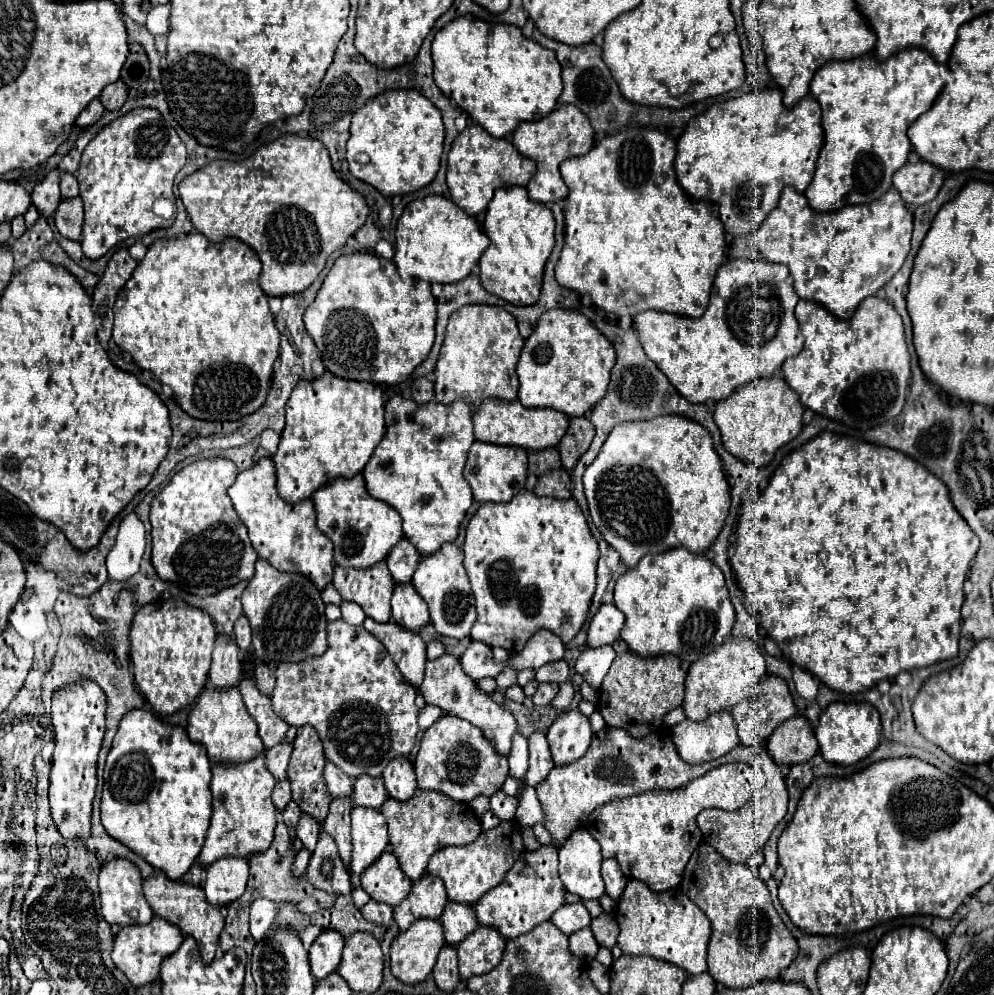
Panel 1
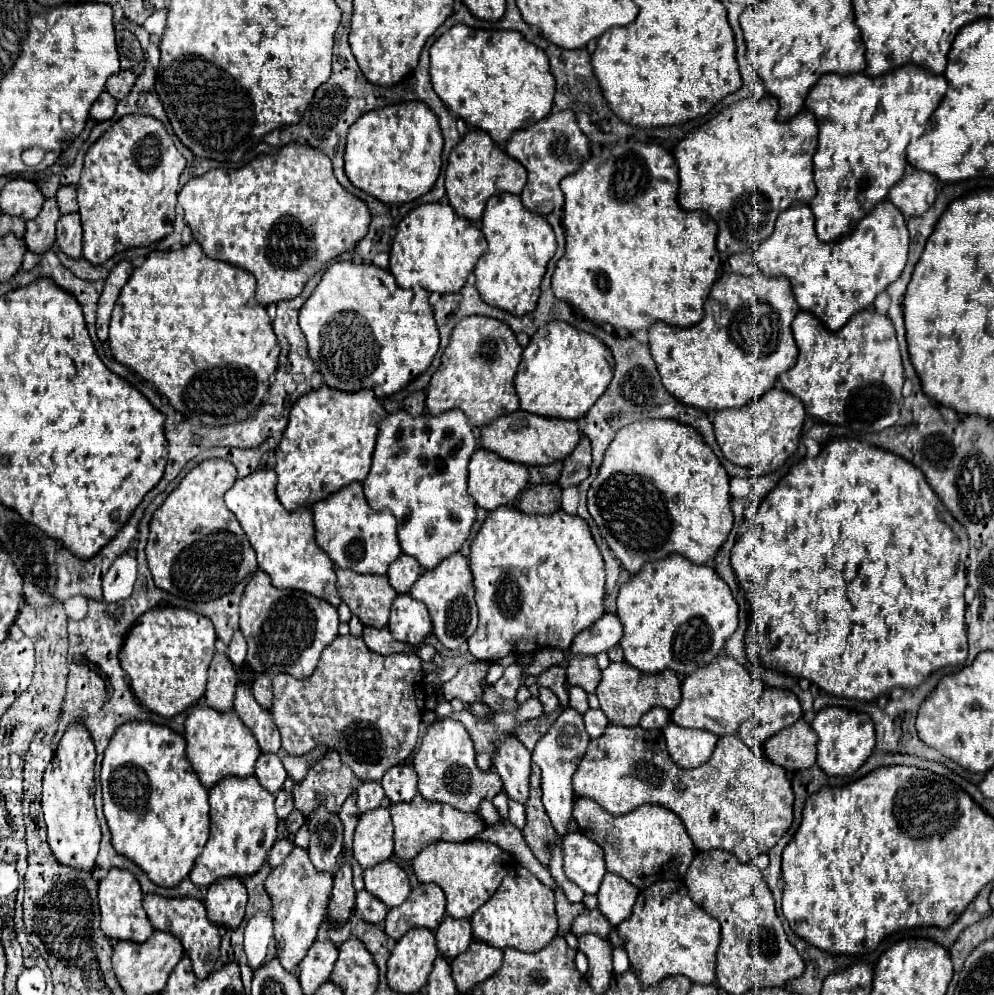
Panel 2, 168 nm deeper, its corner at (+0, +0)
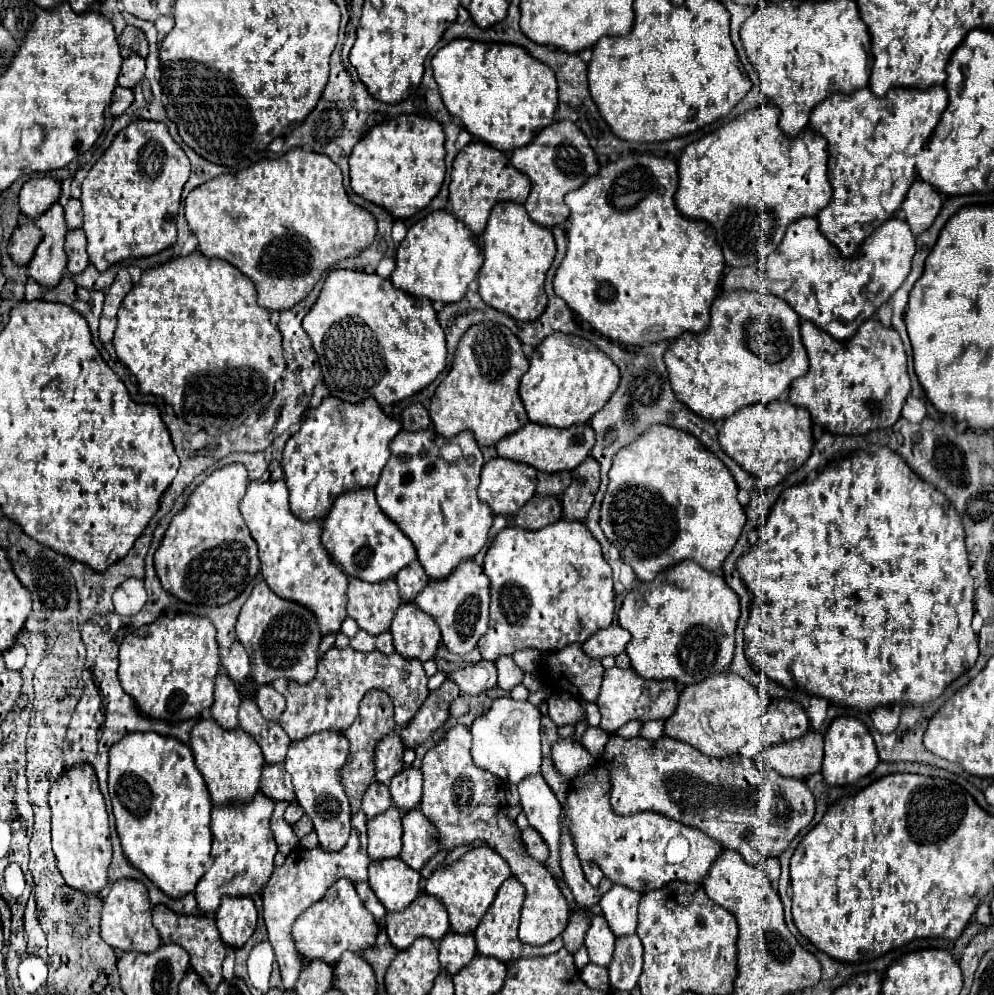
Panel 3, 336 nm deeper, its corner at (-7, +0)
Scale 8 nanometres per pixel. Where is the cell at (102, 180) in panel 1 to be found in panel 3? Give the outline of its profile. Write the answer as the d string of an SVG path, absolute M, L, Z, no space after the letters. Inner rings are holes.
M137 120L123 128L103 156L95 162L83 182L83 230L87 234L87 254L90 263L99 270L107 270L125 258L143 258L157 254L177 242L177 214L181 206L181 192L189 178L191 164L181 146L171 138L163 122Z

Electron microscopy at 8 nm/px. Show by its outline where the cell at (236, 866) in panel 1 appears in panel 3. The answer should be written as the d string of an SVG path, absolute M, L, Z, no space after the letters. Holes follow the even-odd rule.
M223 896L215 920L223 942L237 948L251 938L257 924L257 910L249 896Z

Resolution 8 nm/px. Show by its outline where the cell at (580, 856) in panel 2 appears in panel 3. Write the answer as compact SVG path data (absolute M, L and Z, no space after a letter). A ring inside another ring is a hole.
M583 862L583 872L585 872L585 878L591 886L599 886L599 882L603 880L603 872L601 868L595 864L595 862Z

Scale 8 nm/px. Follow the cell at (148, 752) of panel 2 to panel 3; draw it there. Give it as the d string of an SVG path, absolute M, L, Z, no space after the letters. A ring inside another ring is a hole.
M131 732L131 734L123 736L123 740L119 740L119 744L115 744L115 748L111 748L111 752L109 752L109 794L111 794L113 814L115 814L115 822L117 822L117 834L121 838L121 848L123 848L123 854L127 856L127 860L131 860L131 864L135 868L139 868L167 896L181 898L181 896L193 892L195 884L199 882L199 878L205 874L205 870L213 862L211 856L209 856L211 840L213 840L213 834L211 834L211 808L213 808L213 804L211 804L211 798L209 798L209 790L205 786L205 780L195 766L191 748L187 744L183 744L181 740L173 738L173 736L163 736L163 734L157 734L157 732Z

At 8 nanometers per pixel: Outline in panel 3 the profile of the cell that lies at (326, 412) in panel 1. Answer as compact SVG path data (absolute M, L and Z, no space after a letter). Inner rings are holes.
M335 396L323 398L323 402L317 408L311 408L307 412L307 418L301 422L301 430L287 440L283 450L283 474L289 490L291 512L301 520L313 520L313 518L323 520L339 494L357 488L373 488L379 480L381 470L389 460L391 454L389 444L399 430L401 424L389 418L375 402L375 398L367 398L365 402L359 404L343 402L341 408L337 408Z

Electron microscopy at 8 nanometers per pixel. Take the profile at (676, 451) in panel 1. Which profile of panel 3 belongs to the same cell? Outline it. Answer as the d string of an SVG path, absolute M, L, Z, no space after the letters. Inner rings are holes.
M655 424L615 454L609 470L609 486L601 502L601 528L607 540L619 548L623 562L635 570L639 580L649 582L659 570L681 560L693 560L711 572L719 570L733 550L743 524L745 512L737 500L737 484L731 472L715 454L707 452L695 436L667 424Z

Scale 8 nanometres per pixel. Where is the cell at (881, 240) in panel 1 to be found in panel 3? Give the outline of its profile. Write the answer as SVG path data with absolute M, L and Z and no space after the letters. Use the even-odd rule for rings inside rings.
M893 216L885 220L863 244L859 254L845 258L821 234L817 218L799 218L787 226L779 248L765 262L765 278L771 294L783 298L803 318L811 320L835 340L847 340L859 324L871 318L877 308L903 284L915 254L915 238L907 222Z

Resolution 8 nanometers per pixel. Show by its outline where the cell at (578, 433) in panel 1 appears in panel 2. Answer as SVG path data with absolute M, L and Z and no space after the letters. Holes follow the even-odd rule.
M582 436L580 444L576 450L564 460L564 470L560 474L558 486L568 488L568 486L578 486L584 478L590 474L590 464L592 464L592 450L588 444L588 438Z

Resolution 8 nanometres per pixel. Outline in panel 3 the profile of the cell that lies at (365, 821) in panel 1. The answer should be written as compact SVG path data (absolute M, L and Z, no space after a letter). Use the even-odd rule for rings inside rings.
M391 806L383 814L367 822L369 846L367 854L371 860L397 858L401 852L401 812Z

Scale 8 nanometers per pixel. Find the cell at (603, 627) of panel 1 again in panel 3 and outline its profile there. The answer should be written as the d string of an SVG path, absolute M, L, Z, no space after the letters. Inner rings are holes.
M609 626L599 632L595 632L585 644L583 650L591 658L605 658L605 656L617 656L625 650L629 642L629 632L621 626Z

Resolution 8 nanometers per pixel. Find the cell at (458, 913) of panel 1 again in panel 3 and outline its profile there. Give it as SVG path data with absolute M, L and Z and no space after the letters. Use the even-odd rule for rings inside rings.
M447 932L439 940L439 962L441 970L447 974L457 974L463 966L471 962L471 958L477 954L475 938L473 934L457 934Z

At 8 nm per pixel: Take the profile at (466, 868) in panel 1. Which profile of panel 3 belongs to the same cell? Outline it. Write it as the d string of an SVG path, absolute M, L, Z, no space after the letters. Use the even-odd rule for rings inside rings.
M477 846L469 852L465 852L459 860L455 860L449 866L439 864L437 870L433 870L431 878L427 880L425 890L427 890L427 894L437 896L445 904L445 908L449 912L451 930L469 934L477 928L479 920L483 918L483 914L491 906L491 902L495 900L499 886L507 878L511 878L511 868L499 856L499 852L495 852L491 846Z

